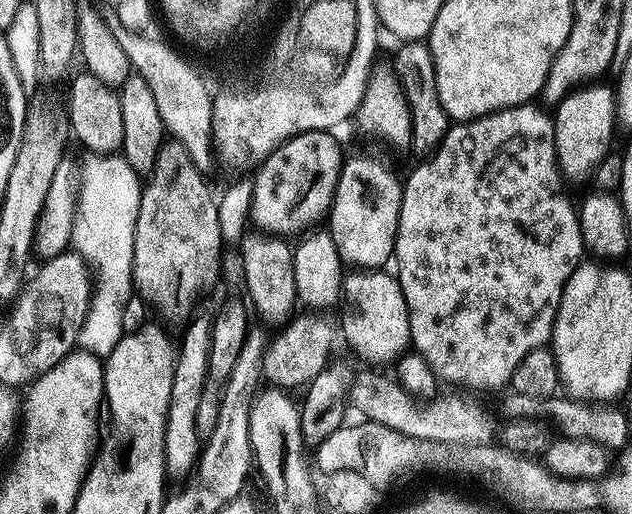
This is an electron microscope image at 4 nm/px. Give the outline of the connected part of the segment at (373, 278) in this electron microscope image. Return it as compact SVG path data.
M375 270L375 271L352 271L349 272L344 278L343 278L343 284L342 284L342 293L343 293L343 300L342 300L342 308L344 307L342 311L342 329L340 325L340 333L342 336L342 333L344 335L345 341L348 343L349 347L364 361L368 361L370 363L374 363L376 367L382 367L382 364L384 363L390 363L393 364L394 362L397 362L408 350L411 346L410 339L411 339L411 321L410 316L408 315L408 309L407 309L407 303L404 300L404 293L403 289L400 287L400 283L398 281L398 278L395 274L386 273L387 271L383 270Z

